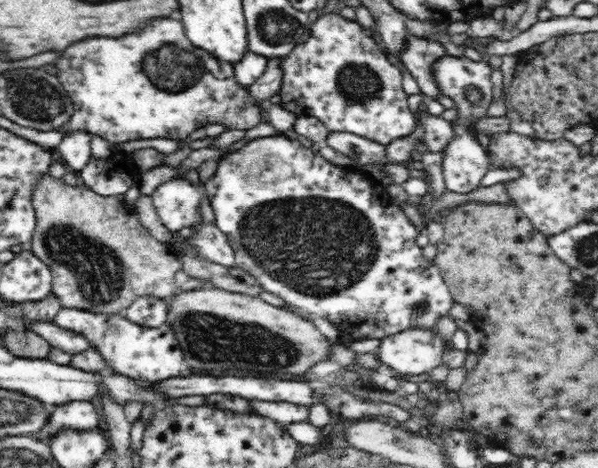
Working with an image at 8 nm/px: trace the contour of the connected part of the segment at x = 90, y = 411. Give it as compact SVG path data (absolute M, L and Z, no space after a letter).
M83 400L67 402L57 405L55 410L49 412L48 423L34 436L46 442L57 430L65 430L65 428L89 430L101 426L101 420L100 412L92 402Z

